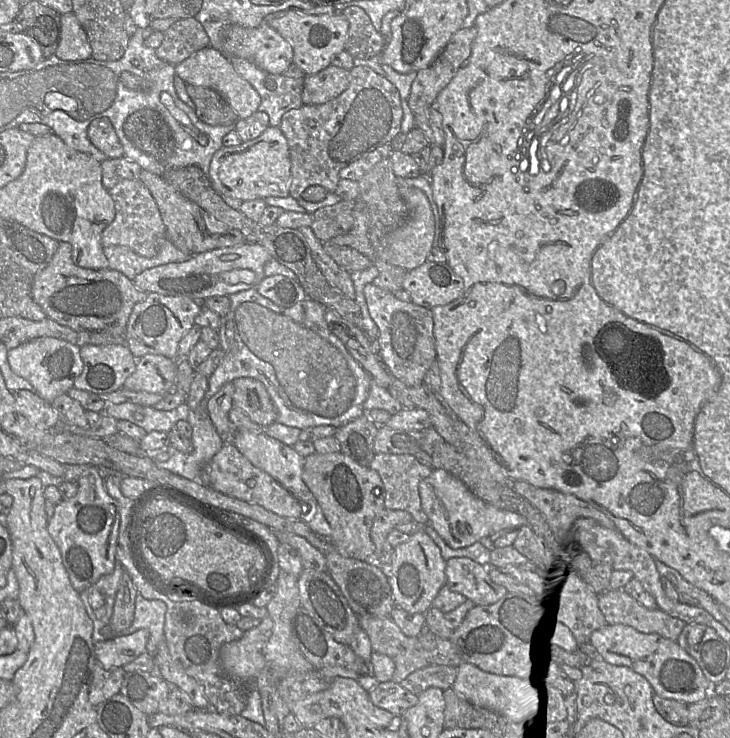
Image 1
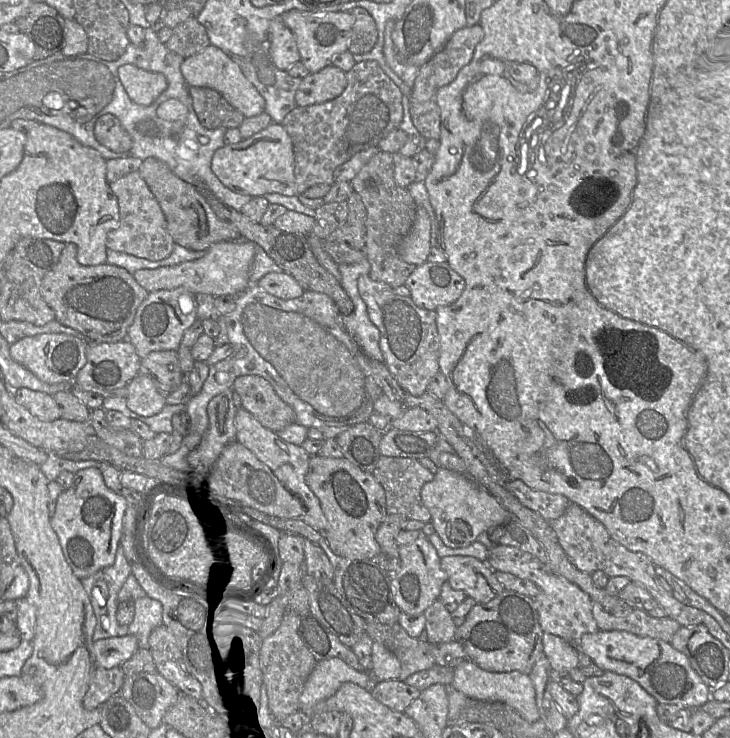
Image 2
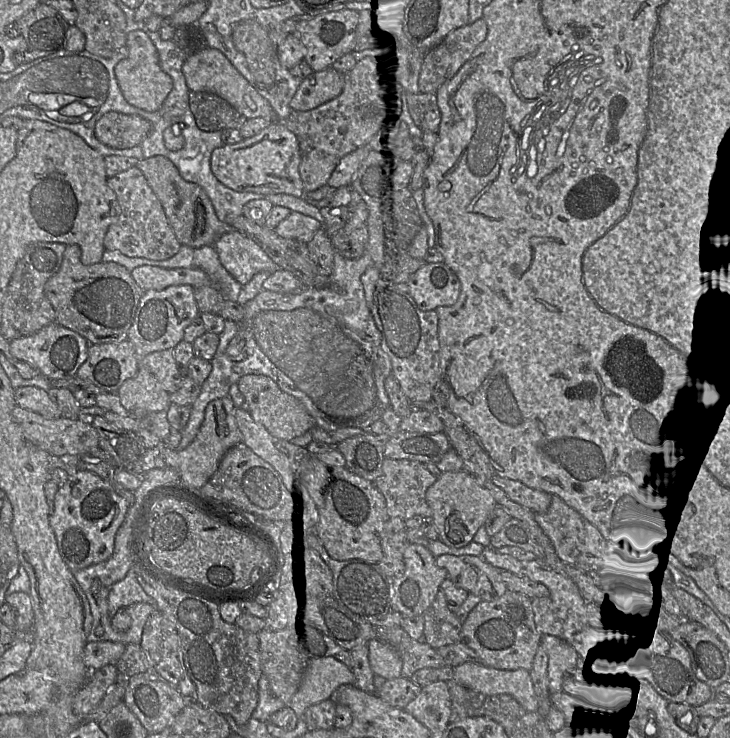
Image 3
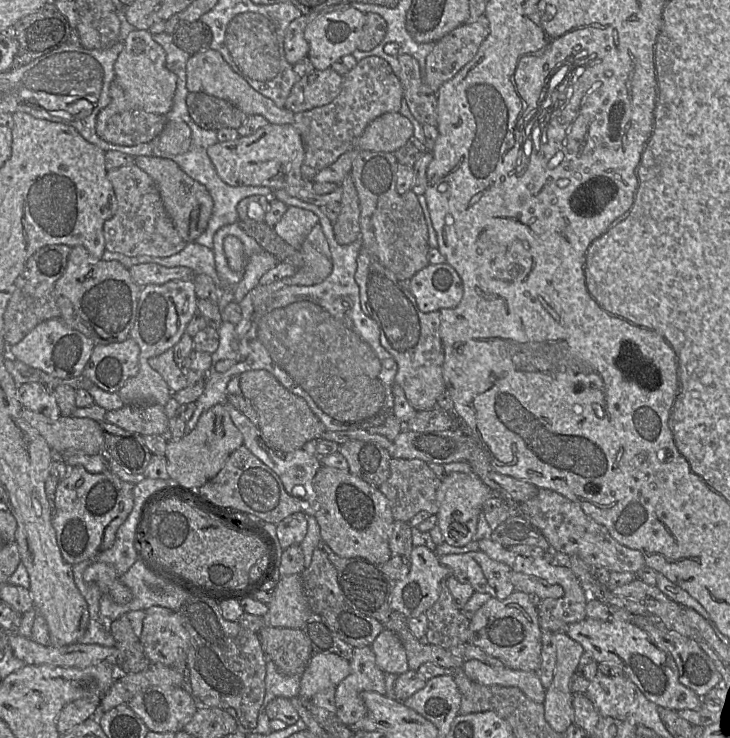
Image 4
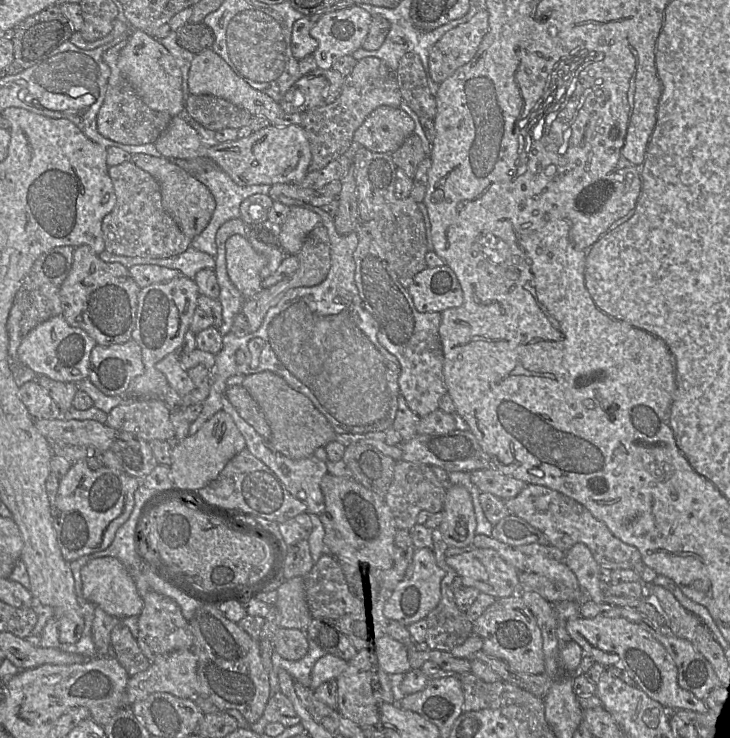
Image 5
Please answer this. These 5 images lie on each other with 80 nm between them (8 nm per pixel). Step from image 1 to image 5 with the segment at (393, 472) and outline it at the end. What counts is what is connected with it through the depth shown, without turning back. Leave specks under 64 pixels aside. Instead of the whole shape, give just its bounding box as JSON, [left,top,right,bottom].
[384,460,446,531]

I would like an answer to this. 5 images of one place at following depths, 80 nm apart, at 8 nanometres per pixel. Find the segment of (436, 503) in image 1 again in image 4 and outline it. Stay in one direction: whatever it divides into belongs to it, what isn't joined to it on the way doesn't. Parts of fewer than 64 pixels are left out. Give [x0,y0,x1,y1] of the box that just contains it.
[436,472,493,547]

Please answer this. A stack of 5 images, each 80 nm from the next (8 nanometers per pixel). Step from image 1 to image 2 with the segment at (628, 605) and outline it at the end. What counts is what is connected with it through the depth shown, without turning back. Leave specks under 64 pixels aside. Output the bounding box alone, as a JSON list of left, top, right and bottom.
[592,603,681,642]

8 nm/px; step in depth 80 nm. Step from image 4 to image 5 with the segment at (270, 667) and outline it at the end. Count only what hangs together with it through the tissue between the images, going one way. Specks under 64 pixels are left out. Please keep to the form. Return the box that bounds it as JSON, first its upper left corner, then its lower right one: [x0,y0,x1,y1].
[269,640,327,696]

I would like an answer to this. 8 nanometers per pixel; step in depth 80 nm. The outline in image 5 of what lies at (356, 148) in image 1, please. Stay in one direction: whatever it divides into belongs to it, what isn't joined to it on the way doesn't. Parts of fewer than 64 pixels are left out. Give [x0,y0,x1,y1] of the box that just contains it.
[301,57,402,172]

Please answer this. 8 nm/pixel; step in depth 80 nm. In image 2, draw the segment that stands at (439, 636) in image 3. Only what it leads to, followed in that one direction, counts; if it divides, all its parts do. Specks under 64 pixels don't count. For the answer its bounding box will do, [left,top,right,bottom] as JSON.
[423,599,457,644]

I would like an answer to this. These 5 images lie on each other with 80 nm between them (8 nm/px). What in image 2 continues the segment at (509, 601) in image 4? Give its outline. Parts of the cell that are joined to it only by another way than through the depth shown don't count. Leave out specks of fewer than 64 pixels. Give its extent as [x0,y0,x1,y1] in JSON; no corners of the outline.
[454,590,544,675]

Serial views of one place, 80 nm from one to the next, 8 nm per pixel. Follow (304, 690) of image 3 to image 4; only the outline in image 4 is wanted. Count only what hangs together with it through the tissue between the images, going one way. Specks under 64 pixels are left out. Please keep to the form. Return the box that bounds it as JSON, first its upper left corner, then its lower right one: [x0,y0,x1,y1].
[299,654,350,699]

